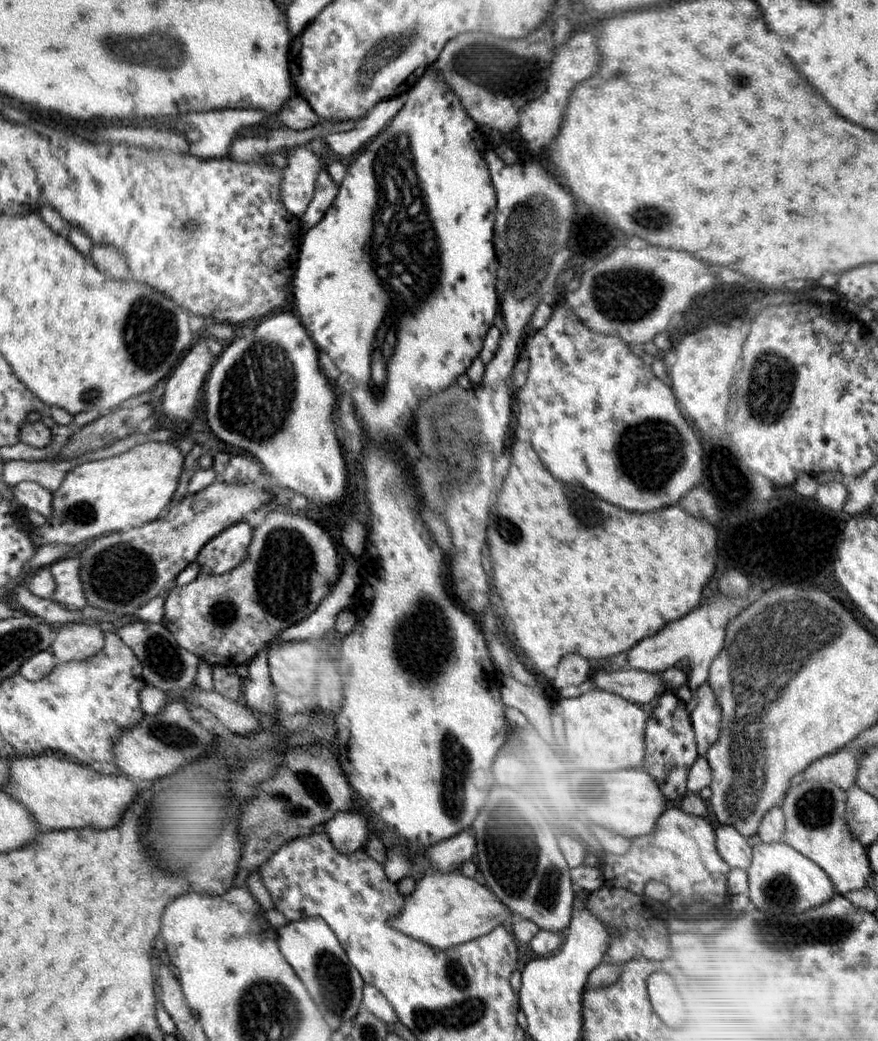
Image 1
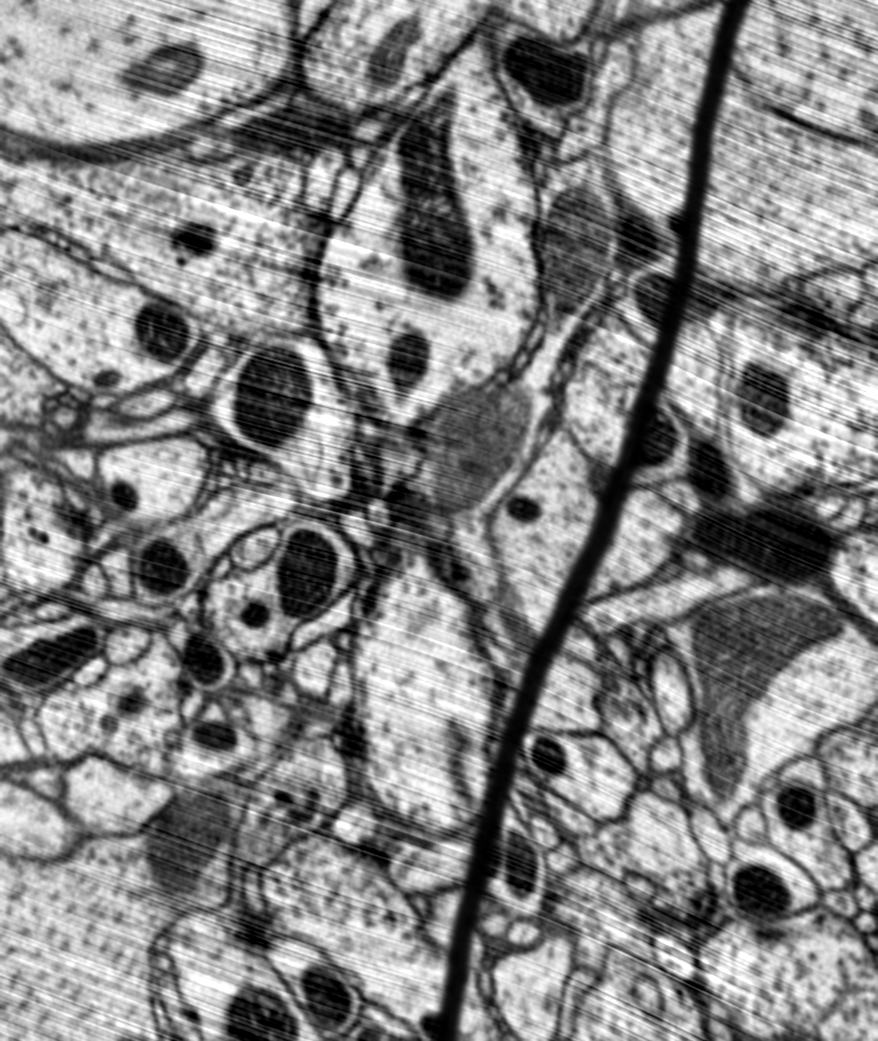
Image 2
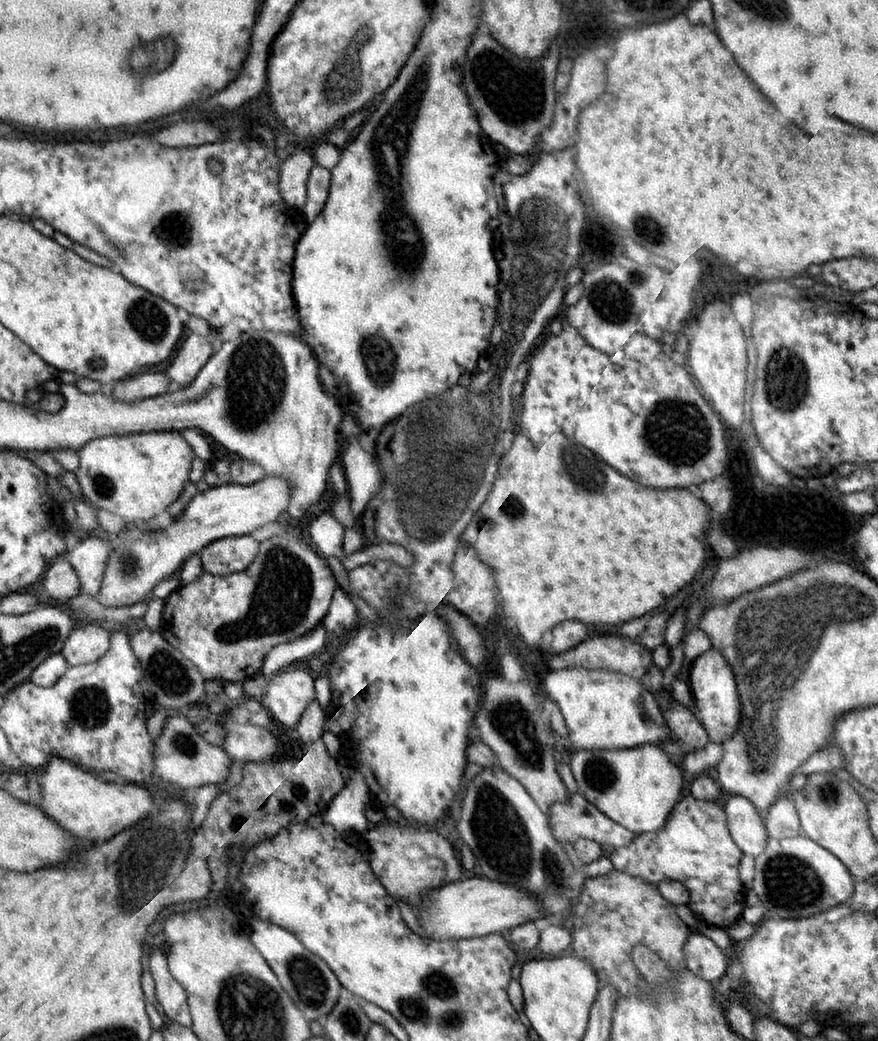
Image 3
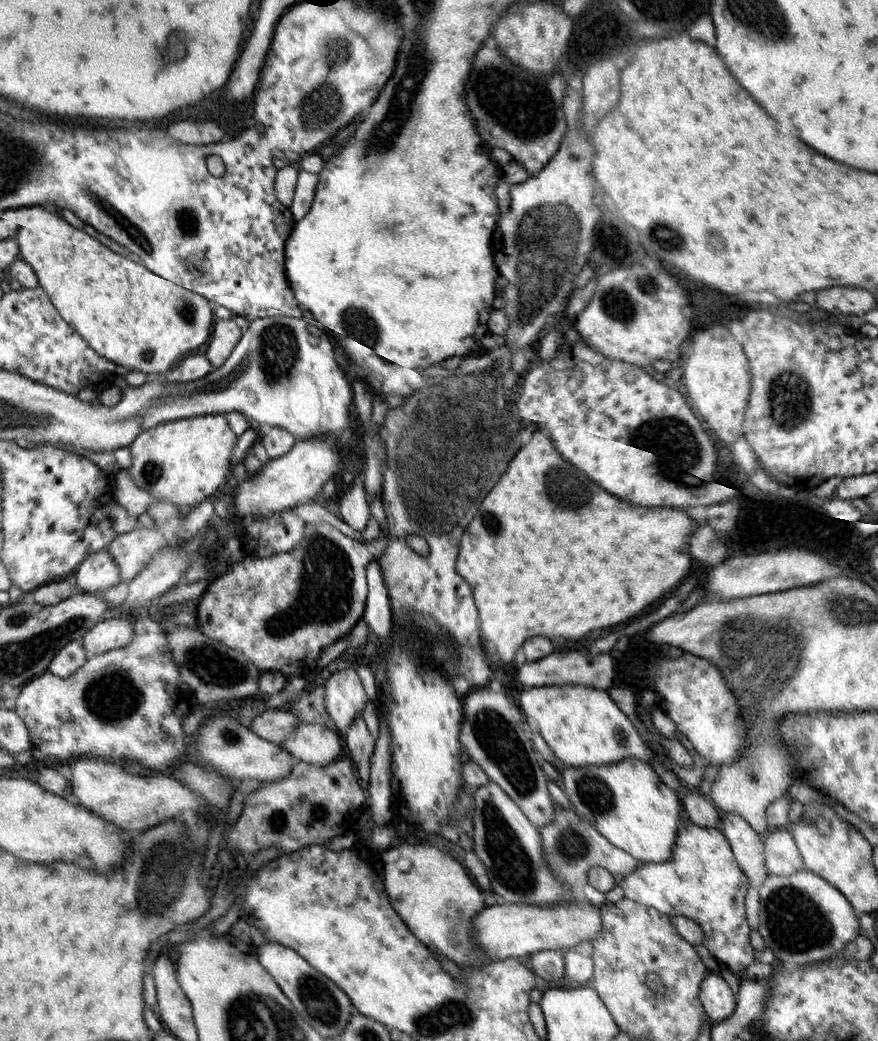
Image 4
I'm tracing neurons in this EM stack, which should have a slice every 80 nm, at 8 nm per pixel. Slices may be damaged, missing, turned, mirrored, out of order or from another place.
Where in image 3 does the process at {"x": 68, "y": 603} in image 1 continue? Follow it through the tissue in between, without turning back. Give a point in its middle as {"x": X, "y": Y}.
{"x": 89, "y": 557}

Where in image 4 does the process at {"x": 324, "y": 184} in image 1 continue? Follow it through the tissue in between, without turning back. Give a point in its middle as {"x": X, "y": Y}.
{"x": 306, "y": 184}

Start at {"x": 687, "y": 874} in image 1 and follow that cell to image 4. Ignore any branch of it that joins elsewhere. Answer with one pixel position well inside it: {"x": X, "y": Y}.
{"x": 707, "y": 884}

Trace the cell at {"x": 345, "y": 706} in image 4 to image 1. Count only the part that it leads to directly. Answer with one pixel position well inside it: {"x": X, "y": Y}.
{"x": 293, "y": 666}

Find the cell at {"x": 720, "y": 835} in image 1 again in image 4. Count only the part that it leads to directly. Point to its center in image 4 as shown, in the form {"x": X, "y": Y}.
{"x": 746, "y": 845}

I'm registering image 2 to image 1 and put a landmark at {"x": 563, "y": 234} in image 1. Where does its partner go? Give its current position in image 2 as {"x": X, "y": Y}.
{"x": 607, "y": 236}

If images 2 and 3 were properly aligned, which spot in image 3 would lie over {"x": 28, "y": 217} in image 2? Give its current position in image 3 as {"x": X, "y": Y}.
{"x": 12, "y": 201}

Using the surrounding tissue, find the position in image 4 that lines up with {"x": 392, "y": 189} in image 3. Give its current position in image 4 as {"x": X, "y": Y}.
{"x": 375, "y": 193}

